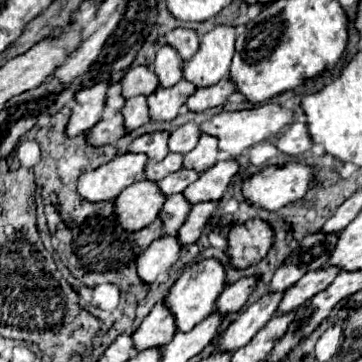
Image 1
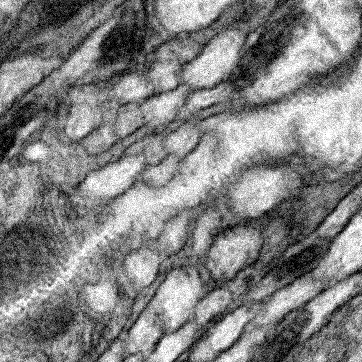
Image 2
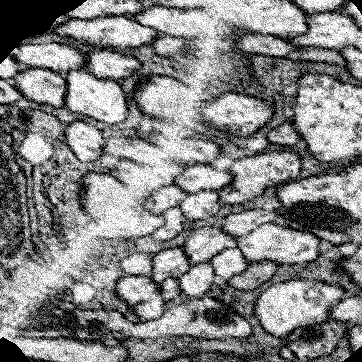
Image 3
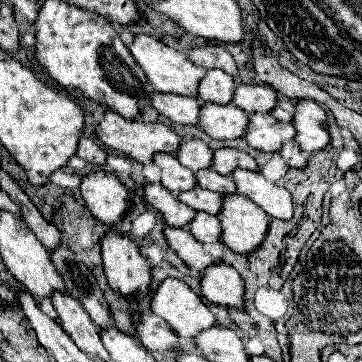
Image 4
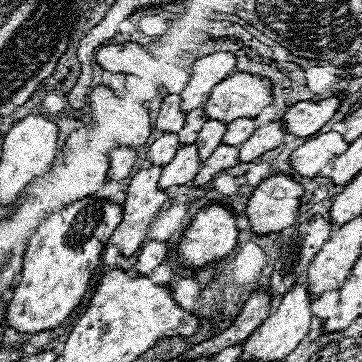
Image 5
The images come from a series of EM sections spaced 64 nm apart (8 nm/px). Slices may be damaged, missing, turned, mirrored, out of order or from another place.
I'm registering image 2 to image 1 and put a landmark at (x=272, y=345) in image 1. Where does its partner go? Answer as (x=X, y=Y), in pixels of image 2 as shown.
(x=259, y=350)

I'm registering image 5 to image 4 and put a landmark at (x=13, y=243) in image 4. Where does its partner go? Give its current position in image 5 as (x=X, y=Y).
(x=261, y=356)

